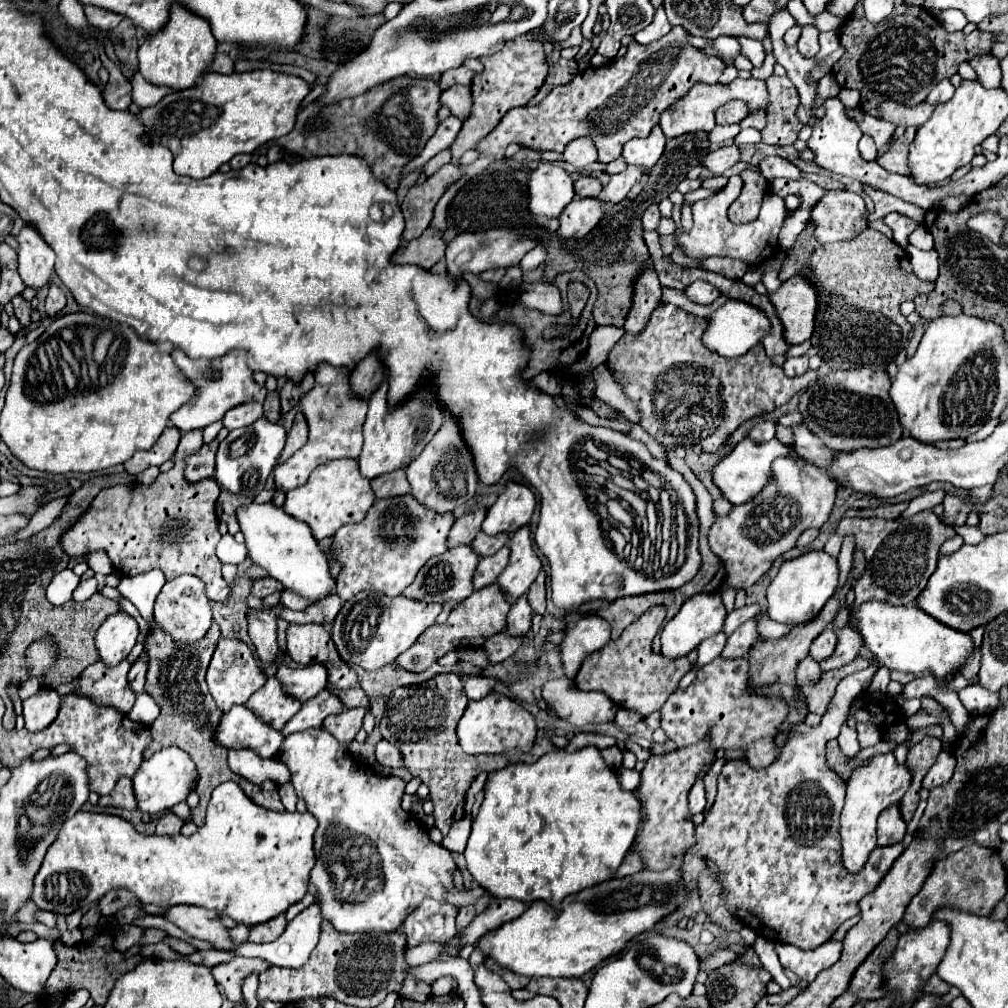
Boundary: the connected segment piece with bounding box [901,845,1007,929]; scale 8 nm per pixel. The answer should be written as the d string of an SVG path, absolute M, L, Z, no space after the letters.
M965 845L957 853L951 853L947 859L939 861L923 883L921 891L911 899L905 917L901 923L911 925L913 929L921 929L929 923L933 911L945 903L957 905L959 909L967 909L975 915L991 915L995 905L1007 895L1007 875L1005 865L999 859L999 853L993 849L985 849L981 845Z

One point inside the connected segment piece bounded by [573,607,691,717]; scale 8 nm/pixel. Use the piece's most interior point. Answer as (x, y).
(627, 671)

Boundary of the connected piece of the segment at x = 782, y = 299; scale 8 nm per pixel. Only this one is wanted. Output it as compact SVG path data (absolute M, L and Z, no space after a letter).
M799 275L787 279L773 295L769 295L769 301L777 311L783 325L783 337L789 345L799 345L811 337L817 293L807 279Z

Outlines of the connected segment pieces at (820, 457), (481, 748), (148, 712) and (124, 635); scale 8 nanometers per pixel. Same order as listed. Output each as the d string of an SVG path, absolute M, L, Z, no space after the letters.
M803 423L795 425L793 429L795 429L795 451L797 451L797 455L803 457L805 461L817 465L817 467L823 467L823 469L829 467L833 457L835 457L833 451L827 449L827 445L823 445L823 441L817 435L809 433Z
M491 691L481 701L469 701L459 721L457 735L459 735L459 745L467 755L499 755L507 749L529 751L535 743L537 723L535 717L527 709L523 709L517 701L497 691Z
M141 693L137 695L135 699L135 705L131 707L131 711L127 713L127 717L135 723L141 723L141 725L151 725L151 721L159 715L159 707L155 705L155 701L151 701L151 697L147 693Z
M125 611L107 617L95 633L95 647L99 659L103 659L107 667L119 665L123 659L127 659L127 655L135 647L137 635L139 635L137 621Z

